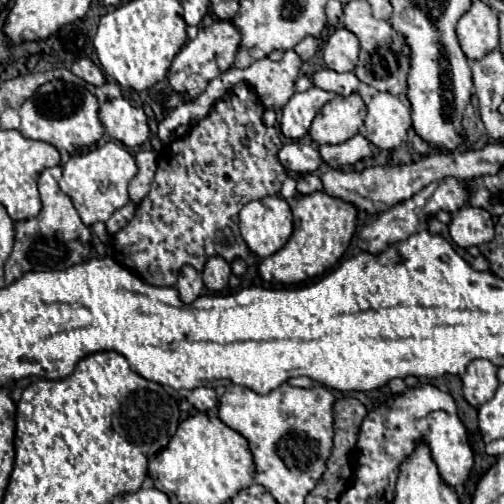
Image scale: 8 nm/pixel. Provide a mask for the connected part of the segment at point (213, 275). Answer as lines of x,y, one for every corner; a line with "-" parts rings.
211,256
203,268
203,282
211,292
221,292
229,284
231,266
221,256

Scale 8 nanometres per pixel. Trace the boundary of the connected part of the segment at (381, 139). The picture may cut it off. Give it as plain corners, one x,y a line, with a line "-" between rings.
377,92
367,106
367,140
380,150
397,150
411,128
411,110
393,94

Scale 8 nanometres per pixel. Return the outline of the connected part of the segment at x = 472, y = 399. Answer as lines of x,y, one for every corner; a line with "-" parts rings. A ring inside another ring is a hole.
471,360
461,382
463,382
465,400
471,406
479,408
479,404
485,404
487,400
491,400
491,396
495,394
495,388
499,386
497,366
493,366
489,360

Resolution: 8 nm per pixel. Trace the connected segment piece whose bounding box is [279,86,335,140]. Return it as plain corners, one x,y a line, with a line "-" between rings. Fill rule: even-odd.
311,86
305,92
295,92
281,110
281,120
279,120
281,132
293,140
303,138
315,114
333,98
335,98
335,92
327,92
317,86

